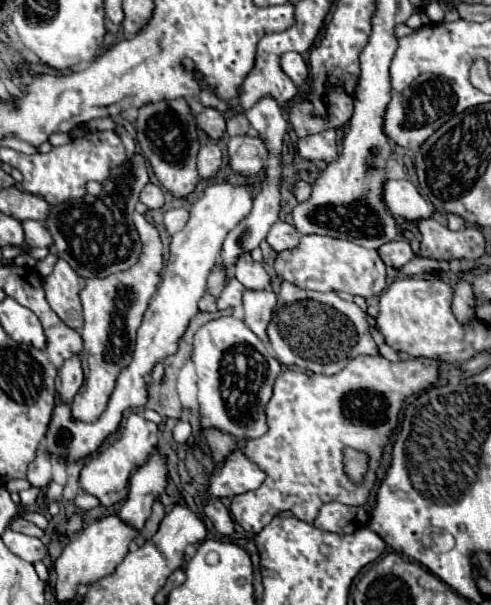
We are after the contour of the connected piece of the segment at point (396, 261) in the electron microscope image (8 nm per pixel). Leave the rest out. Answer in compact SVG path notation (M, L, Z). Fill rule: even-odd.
M395 240L395 242L387 242L385 246L379 248L379 254L383 258L383 262L391 268L403 268L415 254L409 246L407 240Z

